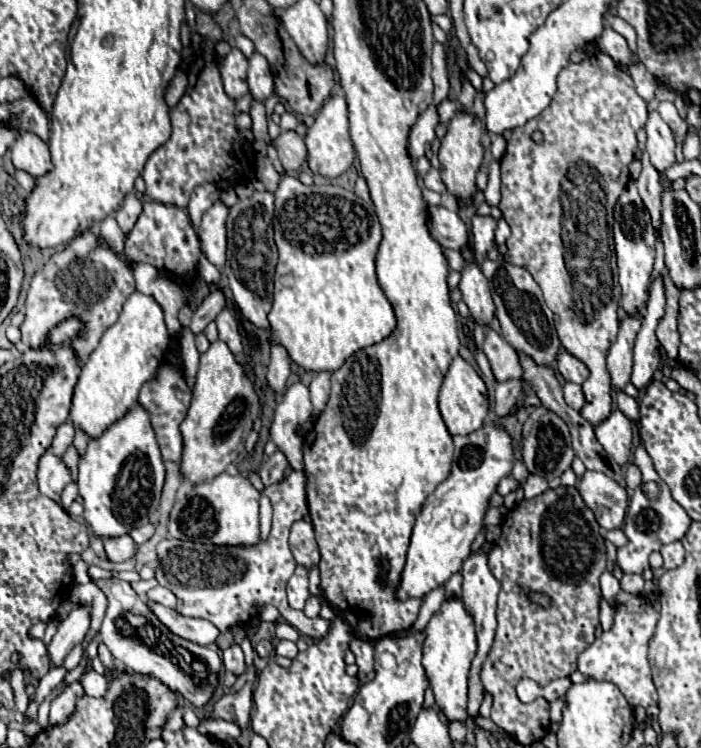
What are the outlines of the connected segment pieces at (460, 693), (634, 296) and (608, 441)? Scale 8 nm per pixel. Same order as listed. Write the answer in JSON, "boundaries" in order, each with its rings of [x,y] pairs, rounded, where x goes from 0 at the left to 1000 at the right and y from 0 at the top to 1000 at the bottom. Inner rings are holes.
{"boundaries":[[[[641,798],[629,806],[629,814],[615,822],[609,838],[609,870],[603,873],[603,892],[615,902],[615,921],[621,926],[623,945],[646,964],[666,961],[666,908],[672,884],[680,873],[680,846],[675,822],[660,809],[658,798]]],[[[903,242],[892,250],[892,255],[886,258],[877,274],[874,317],[877,317],[877,338],[880,338],[880,357],[883,357],[883,381],[889,386],[889,413],[894,418],[909,418],[926,400],[923,378],[934,352],[934,309],[929,303],[926,285]]],[[[874,547],[872,555],[849,571],[849,582],[852,582],[852,590],[860,595],[860,600],[883,622],[897,619],[900,592],[903,592],[903,568],[883,547]]]]}

